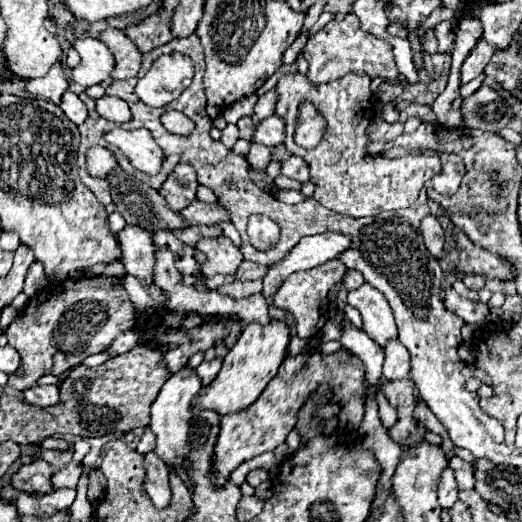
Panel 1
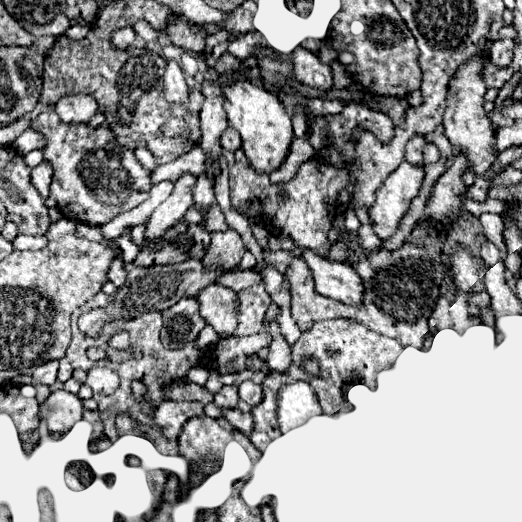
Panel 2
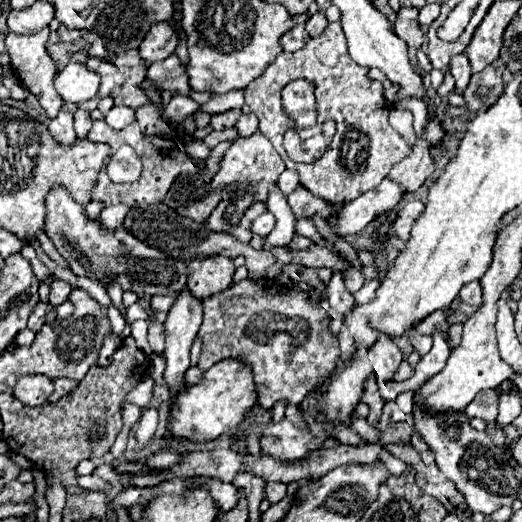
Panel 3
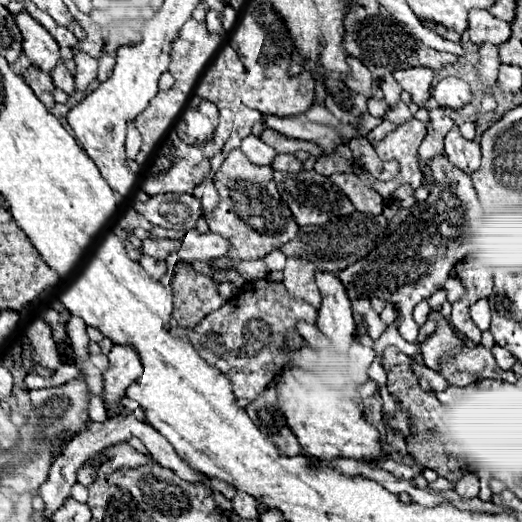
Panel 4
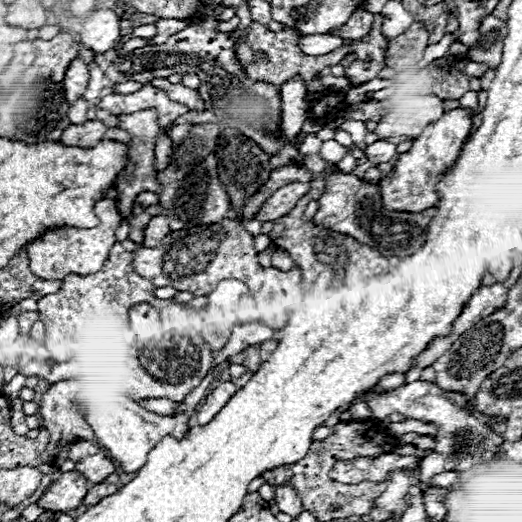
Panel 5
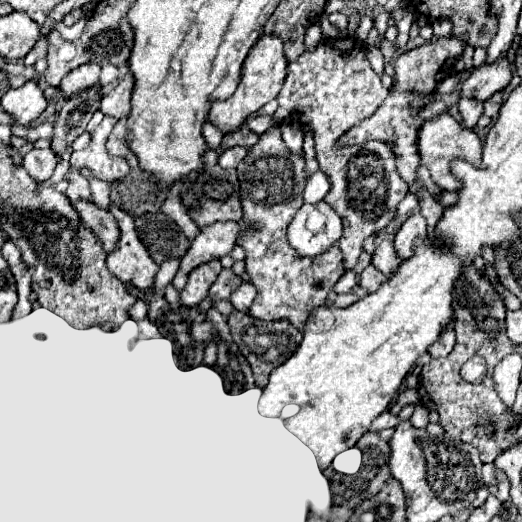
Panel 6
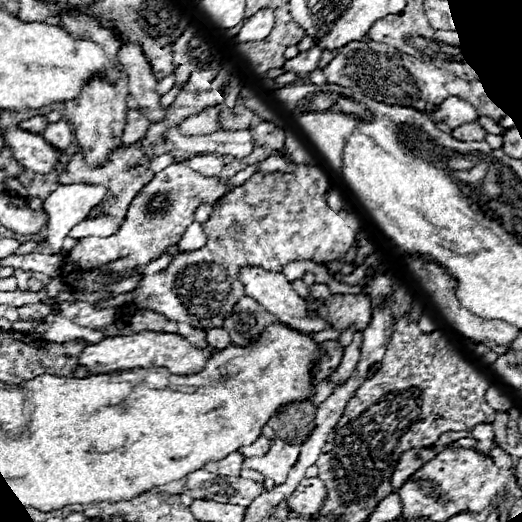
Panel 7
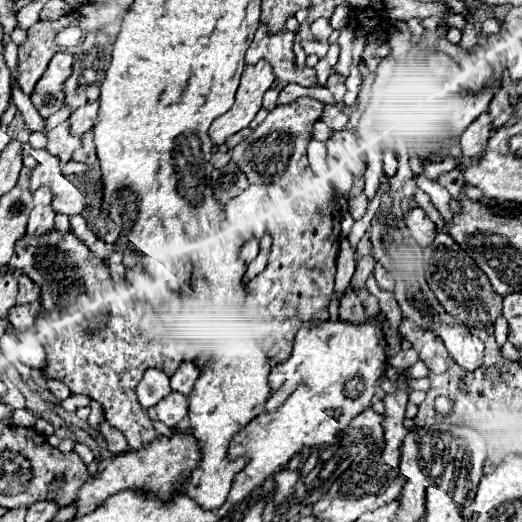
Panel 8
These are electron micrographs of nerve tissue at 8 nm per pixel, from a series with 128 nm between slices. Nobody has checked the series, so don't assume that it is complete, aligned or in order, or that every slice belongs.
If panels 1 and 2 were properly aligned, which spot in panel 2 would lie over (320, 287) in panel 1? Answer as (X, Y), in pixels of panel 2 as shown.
(323, 227)

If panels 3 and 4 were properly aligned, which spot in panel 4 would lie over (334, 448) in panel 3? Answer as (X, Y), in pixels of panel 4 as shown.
(180, 448)

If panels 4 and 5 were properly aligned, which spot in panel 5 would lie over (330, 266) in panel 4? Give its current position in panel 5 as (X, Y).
(262, 178)

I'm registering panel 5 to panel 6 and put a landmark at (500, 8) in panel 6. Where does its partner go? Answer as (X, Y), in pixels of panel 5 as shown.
(9, 501)

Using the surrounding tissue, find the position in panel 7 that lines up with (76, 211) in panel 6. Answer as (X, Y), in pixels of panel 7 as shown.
(322, 445)

